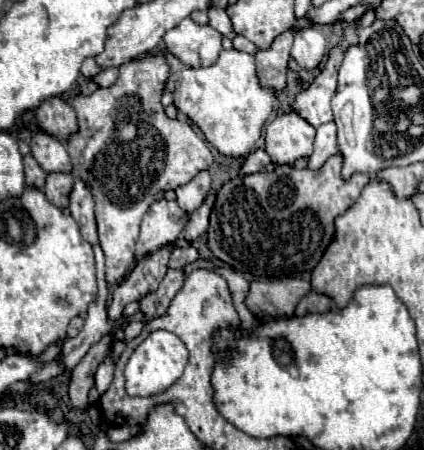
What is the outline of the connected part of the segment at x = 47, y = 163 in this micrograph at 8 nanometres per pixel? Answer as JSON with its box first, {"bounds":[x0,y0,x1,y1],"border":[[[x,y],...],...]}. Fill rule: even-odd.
{"bounds":[32,131,72,173],"border":[[[38,131],[32,135],[32,155],[34,159],[40,163],[40,167],[46,173],[54,173],[54,171],[72,171],[70,165],[70,157],[66,151],[66,145],[52,137],[46,131]]]}

